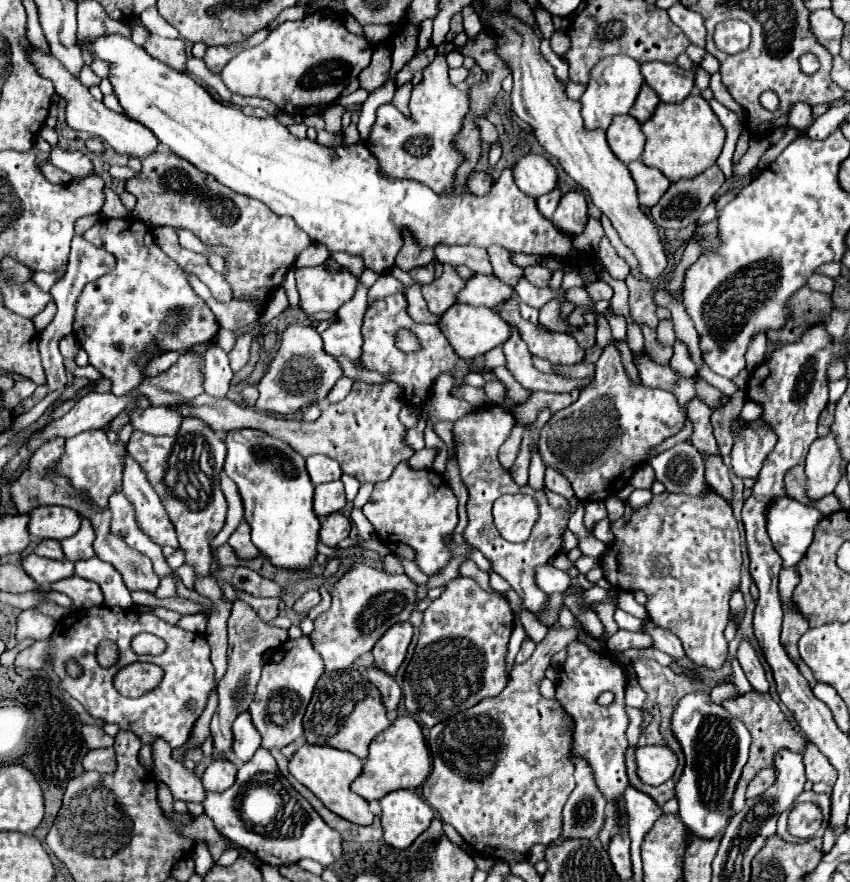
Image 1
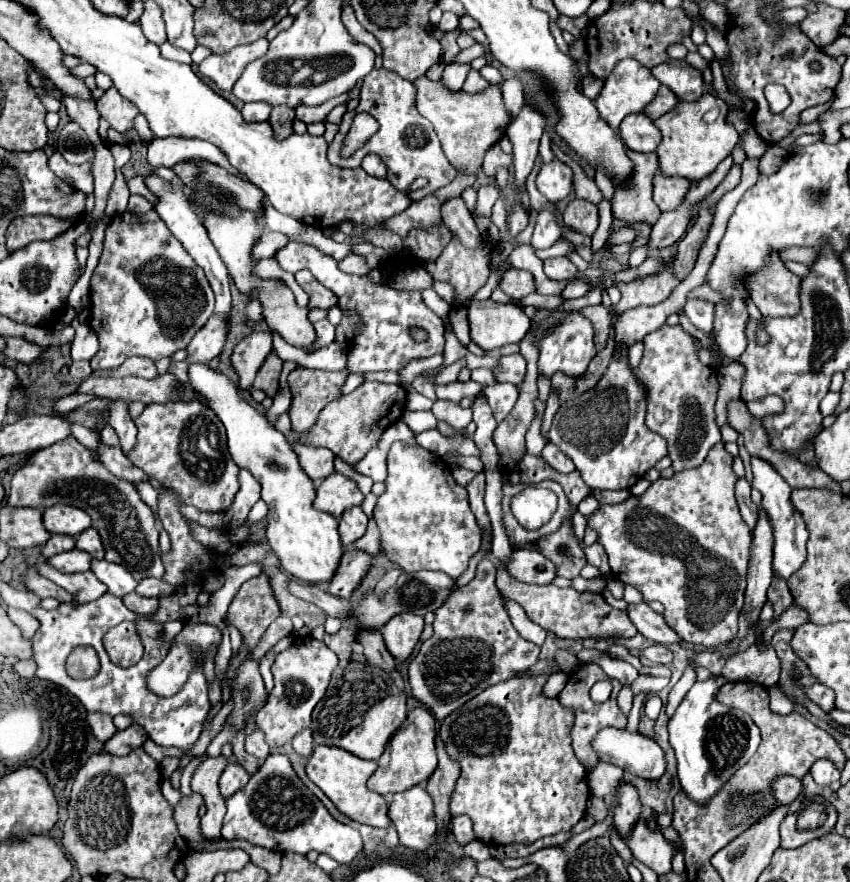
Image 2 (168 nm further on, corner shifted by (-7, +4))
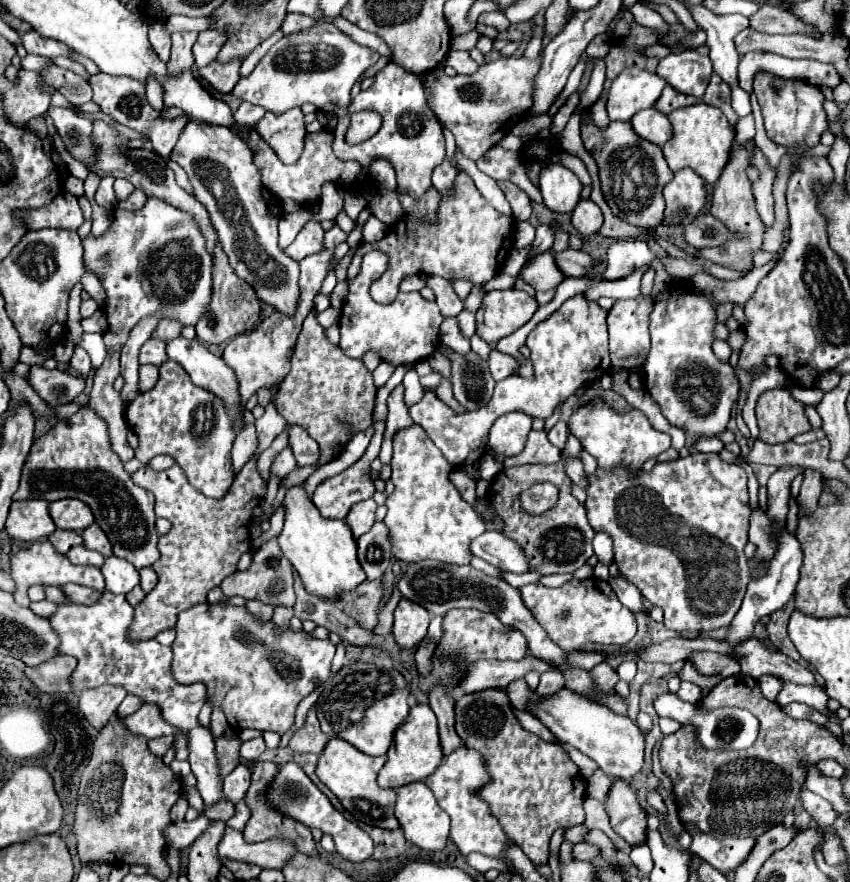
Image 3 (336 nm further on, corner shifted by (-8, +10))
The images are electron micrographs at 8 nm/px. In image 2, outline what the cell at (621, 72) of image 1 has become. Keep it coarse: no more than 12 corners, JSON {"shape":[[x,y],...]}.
{"shape":[[635,59],[621,61],[595,99],[615,131],[661,87]]}

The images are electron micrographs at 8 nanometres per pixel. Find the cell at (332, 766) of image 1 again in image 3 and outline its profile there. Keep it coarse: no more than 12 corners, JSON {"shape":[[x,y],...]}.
{"shape":[[334,737],[316,775],[354,819],[400,827],[396,793],[376,775],[386,757]]}

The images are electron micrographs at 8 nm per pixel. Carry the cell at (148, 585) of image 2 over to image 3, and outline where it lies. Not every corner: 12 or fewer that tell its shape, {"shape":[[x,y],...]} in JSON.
{"shape":[[152,567],[140,571],[140,587],[150,593],[156,587]]}

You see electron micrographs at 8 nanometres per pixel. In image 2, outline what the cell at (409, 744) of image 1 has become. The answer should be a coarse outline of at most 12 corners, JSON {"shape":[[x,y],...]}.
{"shape":[[419,707],[389,739],[367,787],[389,795],[437,767],[435,717]]}

